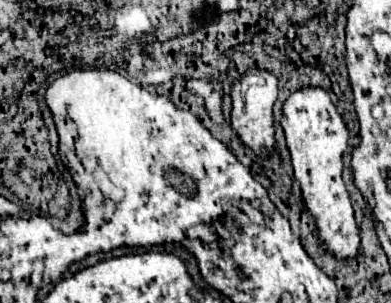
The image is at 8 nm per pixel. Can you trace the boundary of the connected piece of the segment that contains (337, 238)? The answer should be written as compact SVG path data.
M320 87L298 89L282 107L282 127L292 155L294 177L300 181L302 197L314 217L320 241L336 259L354 259L360 255L360 229L354 221L352 203L342 181L342 155L348 147L348 129L330 101L330 95Z

